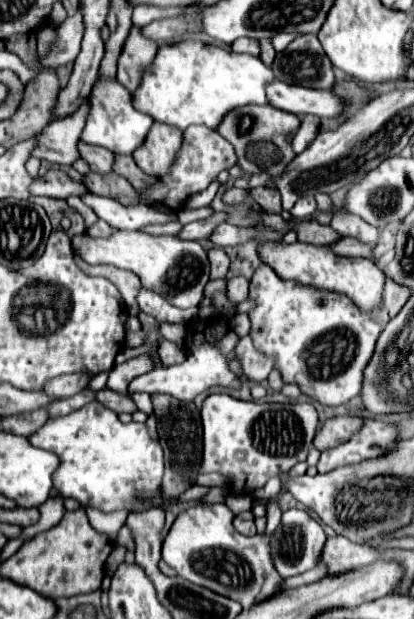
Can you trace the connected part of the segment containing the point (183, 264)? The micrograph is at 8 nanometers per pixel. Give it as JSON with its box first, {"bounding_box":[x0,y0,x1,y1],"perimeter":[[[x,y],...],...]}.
{"bounding_box":[72,230,210,308],"perimeter":[[[116,230],[108,238],[74,236],[72,248],[88,264],[112,264],[134,272],[142,280],[142,286],[154,288],[178,308],[196,308],[204,298],[204,286],[210,280],[210,260],[206,250],[198,242],[180,240],[176,236],[150,236],[144,232]]]}

